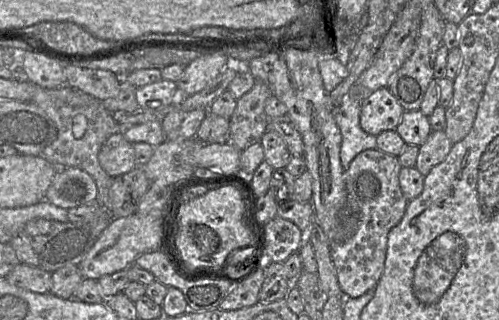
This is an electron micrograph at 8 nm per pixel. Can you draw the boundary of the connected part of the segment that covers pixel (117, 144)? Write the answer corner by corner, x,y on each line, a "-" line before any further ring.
122,132
111,134
98,153
98,162
111,178
130,172
136,167
133,144

